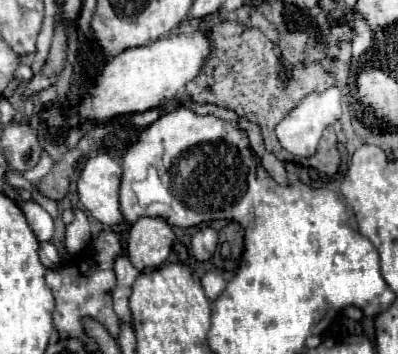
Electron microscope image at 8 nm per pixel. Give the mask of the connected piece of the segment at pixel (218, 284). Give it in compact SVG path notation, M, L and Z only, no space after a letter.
M208 272L200 278L200 284L204 288L206 298L214 300L224 290L226 280L220 274L216 274L216 272Z

